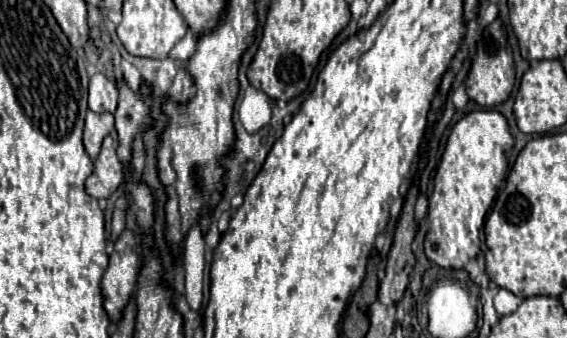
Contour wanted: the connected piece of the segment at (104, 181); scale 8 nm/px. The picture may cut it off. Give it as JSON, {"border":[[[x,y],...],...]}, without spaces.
{"border":[[[113,135],[105,137],[103,149],[95,161],[95,171],[85,183],[87,193],[95,199],[107,199],[123,183],[123,165],[117,159],[115,147],[117,147],[115,137]]]}

